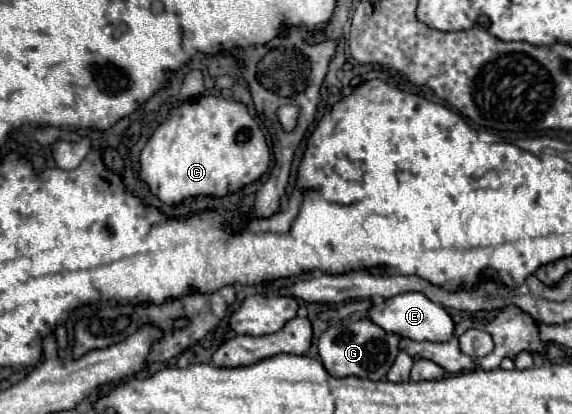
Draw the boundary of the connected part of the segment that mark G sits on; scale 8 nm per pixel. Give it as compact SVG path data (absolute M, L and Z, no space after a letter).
M367 318L343 320L321 334L319 356L323 360L325 370L335 378L359 376L367 380L385 380L385 374L389 372L391 364L399 354L399 340L401 336L383 332L383 328L379 328L377 324L371 324L371 320Z

